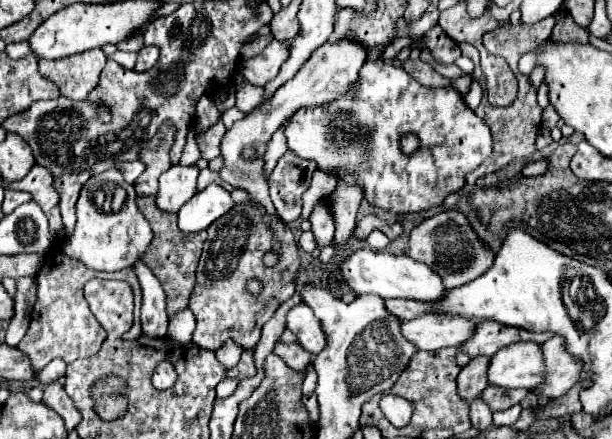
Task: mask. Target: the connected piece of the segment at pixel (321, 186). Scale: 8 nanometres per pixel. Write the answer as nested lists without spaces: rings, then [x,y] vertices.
[[[317,170],[317,172],[313,174],[313,182],[311,182],[309,190],[307,190],[305,196],[303,196],[303,214],[301,214],[301,218],[307,218],[307,216],[311,214],[311,210],[313,210],[313,206],[317,204],[317,200],[319,200],[323,194],[331,192],[335,186],[337,186],[337,182],[333,182],[333,176],[327,176],[325,172]]]

